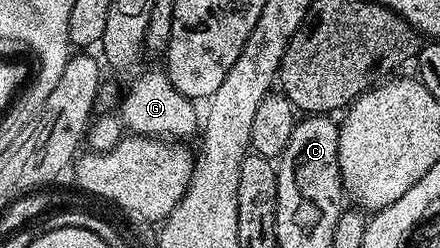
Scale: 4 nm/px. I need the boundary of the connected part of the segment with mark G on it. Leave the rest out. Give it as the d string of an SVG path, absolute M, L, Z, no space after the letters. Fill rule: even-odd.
M167 70L144 71L136 75L129 85L128 91L123 92L118 106L118 114L127 130L134 135L151 135L153 137L167 137L172 141L187 140L187 135L197 134L198 115L197 104L187 99L178 89L172 87L168 80Z

